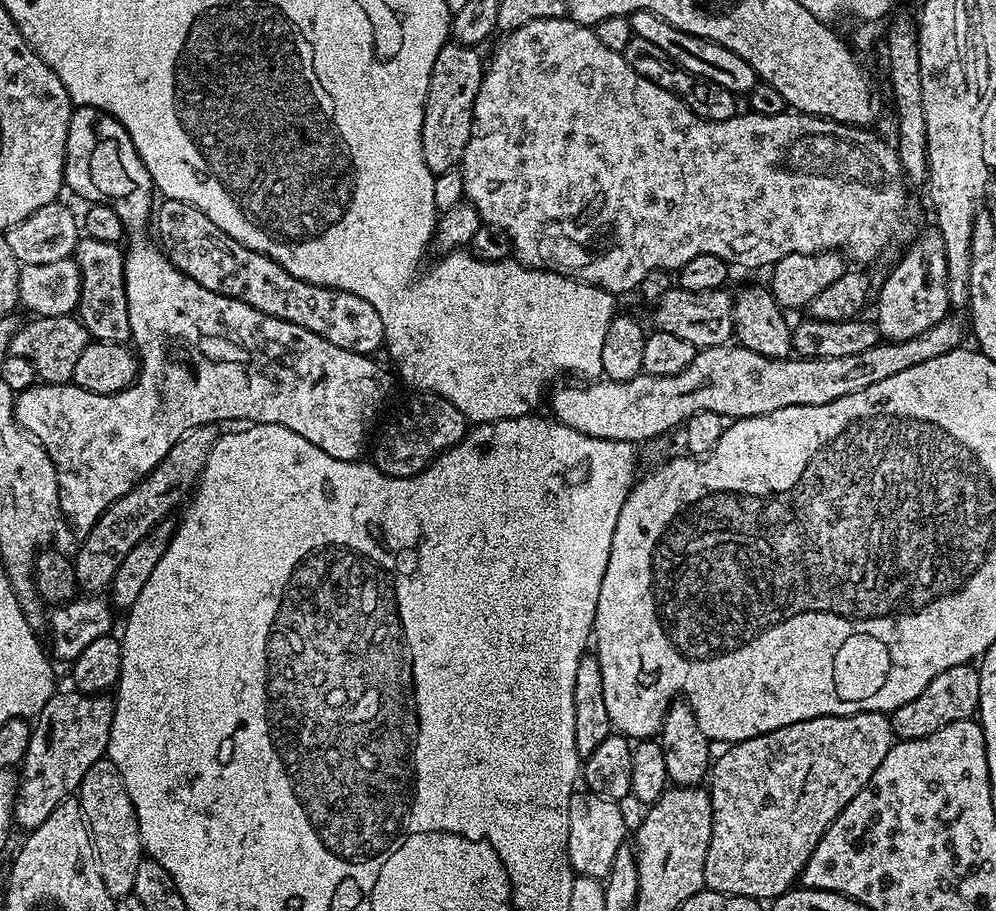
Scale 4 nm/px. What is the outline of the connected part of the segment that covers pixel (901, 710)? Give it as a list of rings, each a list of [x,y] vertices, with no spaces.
[[[959,664],[950,670],[942,670],[938,678],[934,678],[914,698],[914,702],[906,702],[906,706],[898,706],[892,713],[892,734],[897,741],[926,738],[947,724],[971,720],[977,715],[980,706],[980,674],[972,664]]]

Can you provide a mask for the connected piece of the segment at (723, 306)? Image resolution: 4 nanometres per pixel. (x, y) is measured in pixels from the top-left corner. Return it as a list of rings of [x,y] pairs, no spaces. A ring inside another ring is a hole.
[[[673,286],[655,301],[652,320],[657,329],[666,334],[675,334],[678,338],[690,342],[697,350],[701,348],[719,348],[733,339],[734,333],[734,296],[724,288],[714,290],[686,290]]]

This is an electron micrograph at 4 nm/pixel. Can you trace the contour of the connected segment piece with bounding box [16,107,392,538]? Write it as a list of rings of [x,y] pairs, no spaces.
[[[77,107],[73,111],[66,134],[64,182],[67,191],[88,200],[84,202],[110,206],[122,218],[127,233],[124,281],[126,306],[130,310],[130,340],[139,357],[136,380],[118,393],[92,393],[73,382],[37,382],[16,396],[16,420],[54,462],[60,487],[60,515],[63,523],[72,527],[76,538],[88,536],[96,519],[145,480],[186,430],[203,424],[219,425],[220,420],[244,420],[240,422],[249,425],[277,424],[294,430],[294,434],[302,434],[306,442],[314,442],[330,458],[360,460],[363,457],[368,435],[392,388],[392,380],[384,373],[383,366],[371,355],[332,345],[325,337],[292,321],[271,317],[246,302],[214,293],[172,264],[161,245],[144,233],[154,216],[150,174],[138,150],[134,150],[128,131],[110,114],[97,108]]]

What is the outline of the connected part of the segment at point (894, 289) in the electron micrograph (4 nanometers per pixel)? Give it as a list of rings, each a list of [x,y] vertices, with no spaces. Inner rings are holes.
[[[929,230],[929,232],[922,233],[909,246],[908,253],[896,265],[891,265],[888,277],[885,278],[885,284],[880,288],[876,301],[878,302],[876,304],[874,323],[880,329],[881,337],[888,342],[914,338],[918,334],[930,330],[930,326],[934,326],[934,322],[938,322],[943,316],[949,315],[950,305],[948,302],[948,283],[946,282],[946,254],[944,253],[942,238],[939,232]]]

